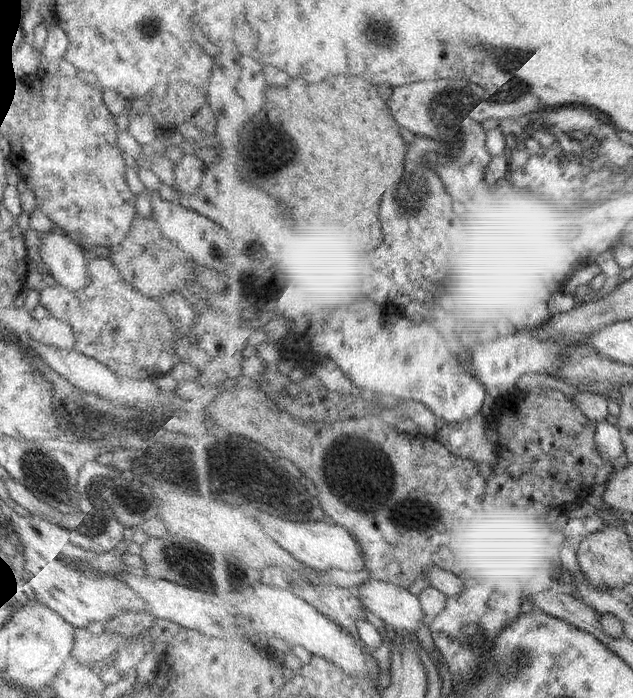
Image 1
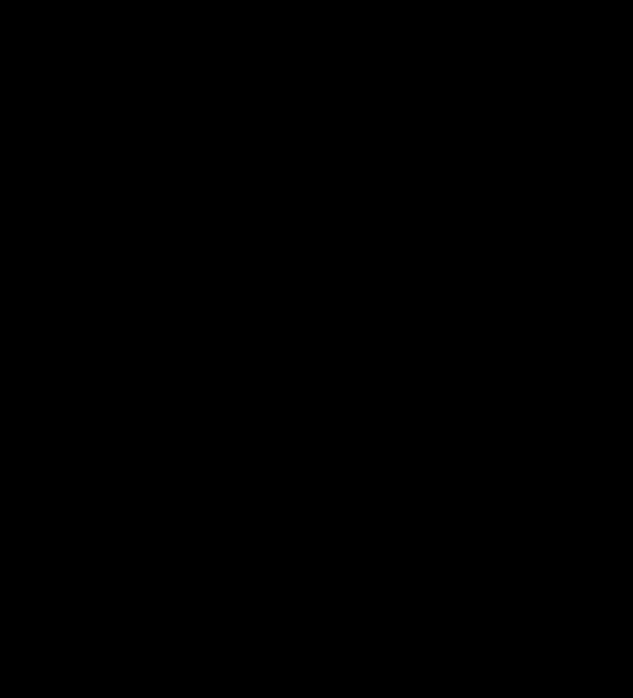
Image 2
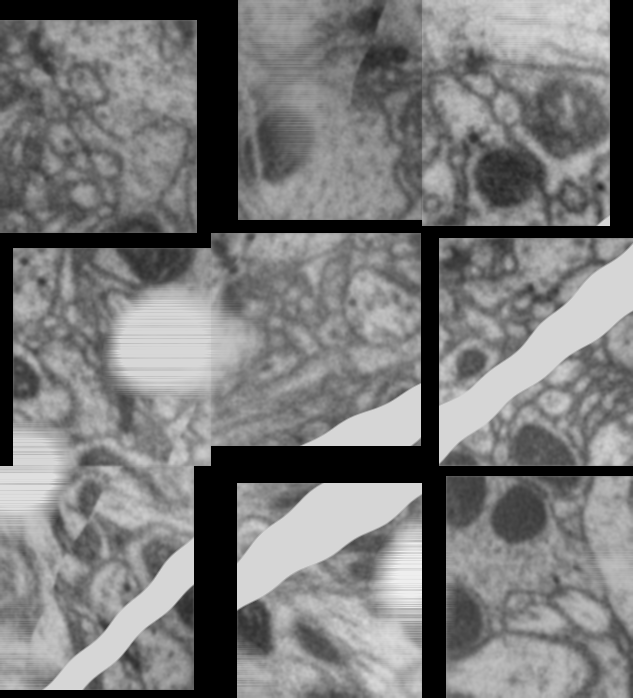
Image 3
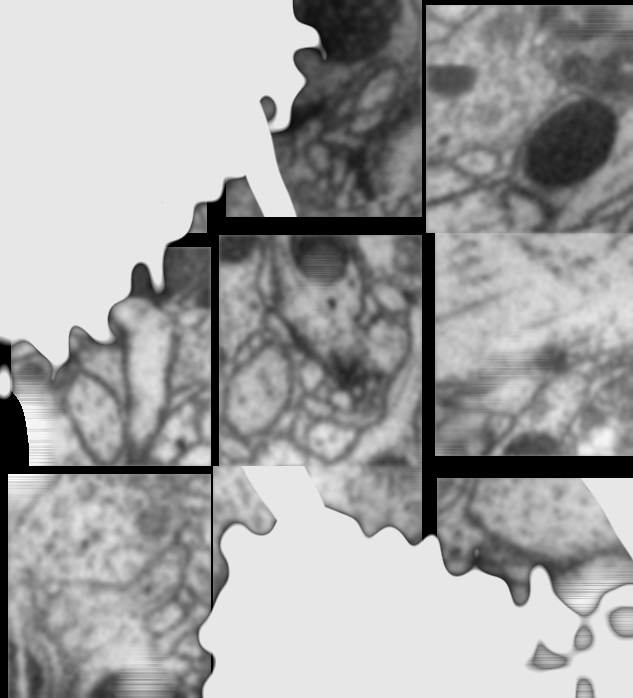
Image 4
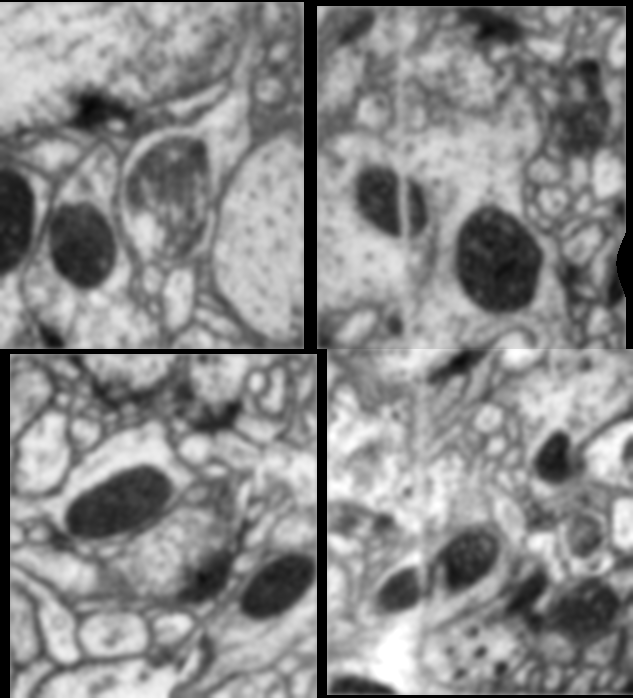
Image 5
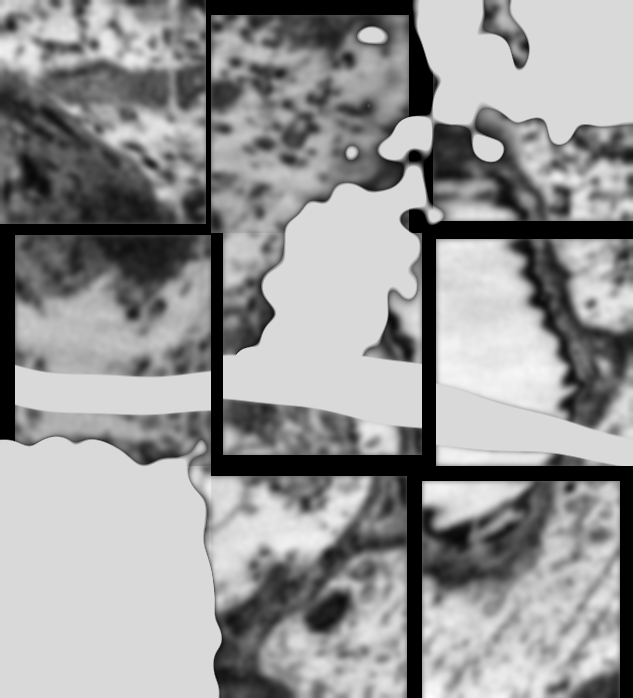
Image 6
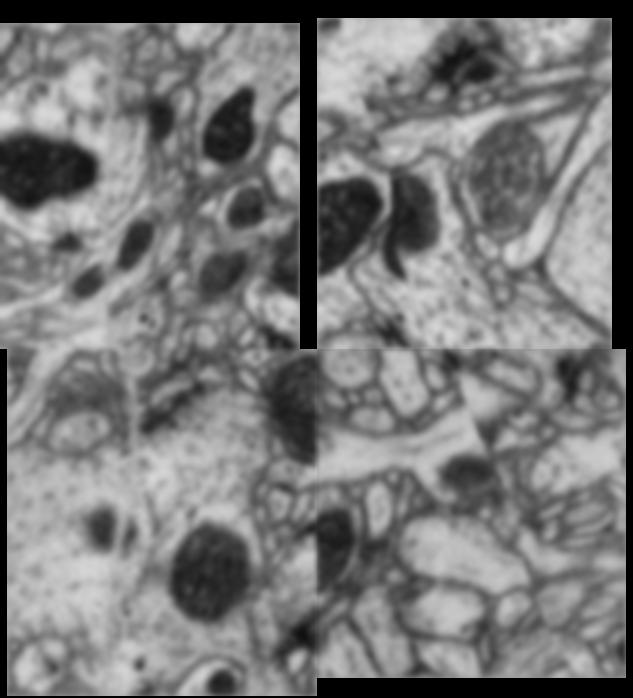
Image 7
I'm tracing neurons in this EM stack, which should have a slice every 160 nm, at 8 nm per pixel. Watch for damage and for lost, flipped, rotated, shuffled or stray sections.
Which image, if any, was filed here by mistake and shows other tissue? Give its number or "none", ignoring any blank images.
6

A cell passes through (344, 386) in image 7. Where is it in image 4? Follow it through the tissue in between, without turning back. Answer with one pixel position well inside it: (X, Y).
(254, 396)

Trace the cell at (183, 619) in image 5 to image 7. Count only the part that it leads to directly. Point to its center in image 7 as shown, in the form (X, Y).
(510, 609)

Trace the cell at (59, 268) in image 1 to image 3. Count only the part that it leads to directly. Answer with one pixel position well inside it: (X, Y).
(118, 306)

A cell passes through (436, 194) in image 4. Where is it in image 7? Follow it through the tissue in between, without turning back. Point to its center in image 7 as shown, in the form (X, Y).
(443, 612)

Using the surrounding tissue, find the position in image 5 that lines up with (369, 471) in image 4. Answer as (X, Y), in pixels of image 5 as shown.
(331, 12)

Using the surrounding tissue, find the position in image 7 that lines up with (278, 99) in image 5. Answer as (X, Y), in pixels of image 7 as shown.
(30, 406)

